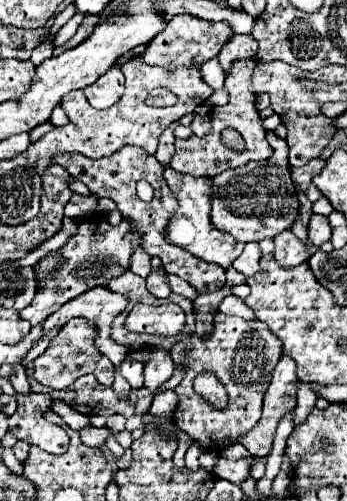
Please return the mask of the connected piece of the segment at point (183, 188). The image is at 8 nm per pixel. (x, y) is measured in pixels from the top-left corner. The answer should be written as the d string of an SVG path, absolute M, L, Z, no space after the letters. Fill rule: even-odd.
M166 167L164 171L164 179L170 187L170 191L176 195L178 199L178 209L174 213L174 217L170 219L168 227L166 227L166 239L172 245L180 245L184 249L188 249L192 255L208 261L208 263L216 263L224 269L228 269L232 265L232 261L242 253L244 243L236 241L232 235L226 235L226 231L220 231L216 227L212 227L210 221L210 207L212 207L212 179L210 177L192 177L192 175L184 175L178 171L172 171L172 167Z

